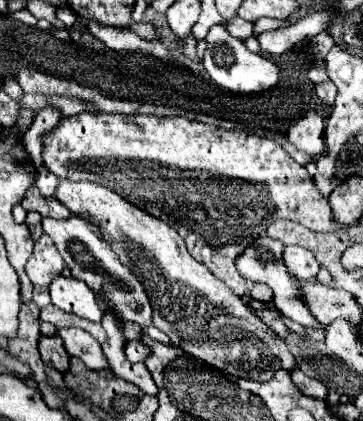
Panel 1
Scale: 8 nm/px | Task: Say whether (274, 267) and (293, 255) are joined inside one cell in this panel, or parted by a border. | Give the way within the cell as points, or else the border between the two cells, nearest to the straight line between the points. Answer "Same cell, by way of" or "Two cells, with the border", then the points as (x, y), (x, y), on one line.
Two cells, with the border (285, 247), (282, 252), (282, 260), (284, 261), (285, 267), (288, 268), (289, 275), (295, 276), (296, 280), (299, 281)

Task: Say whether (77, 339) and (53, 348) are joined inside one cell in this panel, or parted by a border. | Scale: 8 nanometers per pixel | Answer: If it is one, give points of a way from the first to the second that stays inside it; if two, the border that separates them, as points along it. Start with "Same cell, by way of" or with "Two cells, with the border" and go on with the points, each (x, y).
Two cells, with the border (57, 333), (58, 336), (62, 338), (64, 346), (66, 347), (66, 350), (68, 351), (68, 354), (70, 354), (71, 357)

